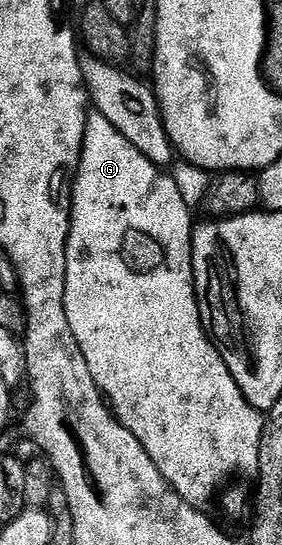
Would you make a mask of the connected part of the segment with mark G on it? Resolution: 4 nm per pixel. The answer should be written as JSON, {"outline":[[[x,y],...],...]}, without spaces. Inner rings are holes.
{"outline":[[[116,136],[115,141],[91,141],[84,140],[83,156],[79,158],[79,164],[73,173],[73,184],[69,189],[69,220],[71,222],[71,234],[67,237],[67,274],[65,275],[65,315],[73,323],[77,323],[77,336],[79,344],[83,346],[83,354],[85,355],[85,363],[89,367],[89,371],[93,375],[93,379],[97,383],[100,393],[109,402],[110,408],[113,410],[119,422],[128,429],[131,434],[138,439],[141,447],[145,447],[145,451],[149,455],[149,459],[153,459],[153,463],[161,471],[161,475],[167,480],[167,484],[172,487],[179,487],[182,481],[199,481],[199,485],[203,489],[215,489],[222,483],[226,477],[231,477],[234,473],[242,471],[246,465],[254,466],[259,459],[259,444],[263,442],[263,430],[265,428],[265,417],[260,410],[252,407],[245,398],[243,393],[237,387],[237,383],[233,379],[233,375],[229,371],[229,367],[223,362],[223,357],[219,354],[219,346],[211,340],[208,330],[203,327],[203,317],[199,314],[199,298],[195,296],[195,269],[191,265],[191,239],[193,236],[193,224],[191,225],[191,209],[187,206],[187,201],[183,198],[183,193],[179,190],[179,185],[171,177],[166,177],[164,170],[149,160],[133,145],[133,143],[121,136]]]}

